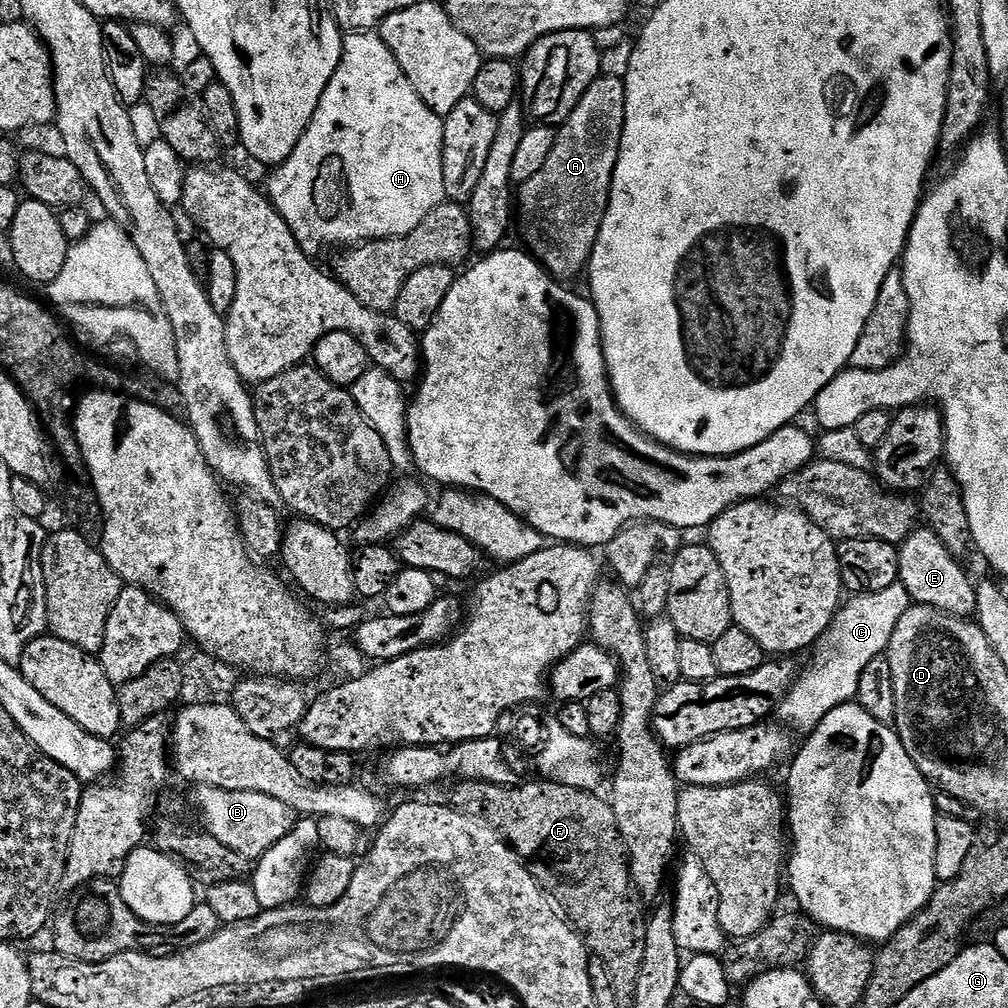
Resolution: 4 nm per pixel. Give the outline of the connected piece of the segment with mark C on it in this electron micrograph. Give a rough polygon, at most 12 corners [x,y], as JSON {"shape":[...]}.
{"shape":[[899,582],[837,612],[778,709],[807,734],[853,703],[910,606]]}

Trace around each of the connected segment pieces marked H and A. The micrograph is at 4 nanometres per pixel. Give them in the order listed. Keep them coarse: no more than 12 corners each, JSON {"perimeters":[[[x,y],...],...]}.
{"perimeters":[[[379,31],[266,195],[313,258],[445,203],[444,121]],[[601,74],[519,185],[531,255],[581,275],[608,209],[623,80]]]}

